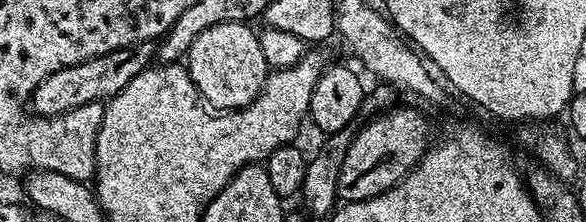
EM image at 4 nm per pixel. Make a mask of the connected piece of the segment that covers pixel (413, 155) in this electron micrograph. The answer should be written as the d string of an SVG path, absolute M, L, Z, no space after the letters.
M393 108L381 112L359 131L355 131L346 160L342 160L342 176L338 176L337 199L361 202L397 186L424 159L430 148L428 122L416 110Z

